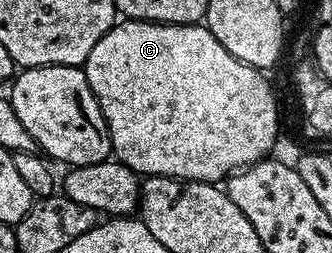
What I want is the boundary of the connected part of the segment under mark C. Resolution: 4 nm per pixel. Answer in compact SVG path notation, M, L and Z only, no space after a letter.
M123 19L115 23L113 28L92 46L92 54L88 54L84 65L84 71L88 78L88 86L100 106L100 110L106 119L106 125L110 131L110 147L113 155L121 163L128 165L139 177L147 176L171 176L177 180L203 180L205 184L218 184L225 181L231 174L249 168L258 160L267 159L278 140L278 104L274 101L274 92L270 84L265 80L259 69L240 62L212 34L205 23L197 24L153 24L147 20Z

